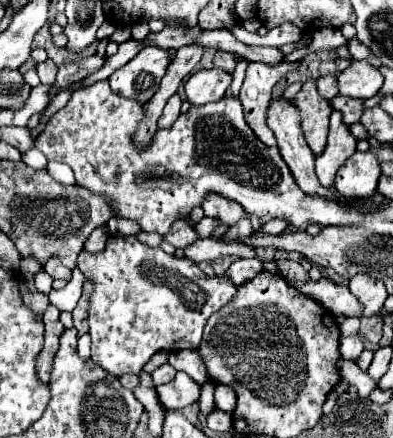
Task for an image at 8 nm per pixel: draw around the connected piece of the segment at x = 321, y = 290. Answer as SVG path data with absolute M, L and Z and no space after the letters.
M322 277L320 281L308 281L306 285L302 285L302 283L292 283L292 281L288 281L290 285L294 285L300 293L304 293L304 295L308 295L308 297L312 297L312 299L316 299L318 303L322 303L326 309L330 309L334 315L346 315L346 317L362 317L362 307L360 307L360 303L358 303L358 299L348 291L348 287L342 287L342 285L336 285L334 281L330 281L330 279L326 279L326 277Z

